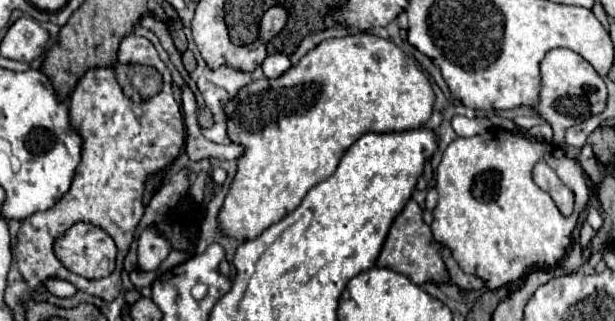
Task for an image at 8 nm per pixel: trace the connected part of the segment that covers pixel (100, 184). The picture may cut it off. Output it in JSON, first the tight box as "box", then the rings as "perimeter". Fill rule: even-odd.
{"box":[16,35,184,303],"perimeter":[[[128,35],[122,39],[120,49],[118,49],[118,59],[124,63],[142,63],[142,65],[152,65],[162,73],[164,85],[162,91],[158,95],[154,95],[152,99],[144,101],[142,105],[134,105],[132,101],[128,101],[128,97],[122,93],[122,87],[118,85],[114,71],[112,69],[90,69],[76,85],[74,93],[70,95],[70,125],[76,129],[76,133],[80,133],[82,137],[82,161],[76,169],[74,181],[70,191],[50,209],[34,213],[32,217],[28,217],[26,221],[22,221],[22,227],[18,231],[18,245],[16,245],[16,263],[18,269],[24,277],[24,281],[28,283],[28,287],[32,291],[36,291],[38,285],[44,285],[48,279],[56,277],[56,279],[64,279],[70,281],[72,285],[76,285],[76,289],[82,289],[88,295],[100,297],[102,301],[110,303],[120,295],[122,289],[122,261],[130,249],[130,243],[134,239],[134,229],[138,225],[138,221],[144,215],[144,205],[142,202],[142,193],[144,193],[144,183],[150,175],[162,171],[164,167],[168,167],[176,155],[180,153],[182,145],[184,145],[184,117],[180,111],[180,105],[176,103],[174,95],[172,95],[172,75],[166,69],[166,65],[160,61],[154,45],[138,35]],[[74,223],[92,223],[96,227],[100,227],[102,231],[106,231],[118,247],[118,261],[116,261],[116,269],[112,271],[112,275],[104,277],[104,279],[80,279],[80,275],[64,275],[64,265],[56,259],[54,255],[54,241],[60,237],[60,233],[66,233]]]}

